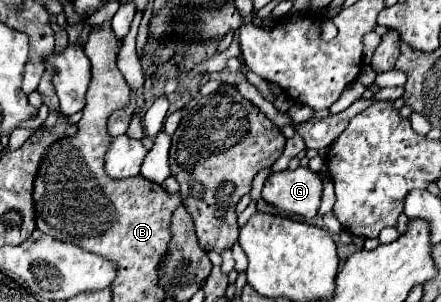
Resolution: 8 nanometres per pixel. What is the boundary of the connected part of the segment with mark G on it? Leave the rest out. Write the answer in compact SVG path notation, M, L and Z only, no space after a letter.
M298 167L296 171L272 173L262 189L262 199L276 209L304 219L312 219L318 213L322 195L320 177L308 167Z

